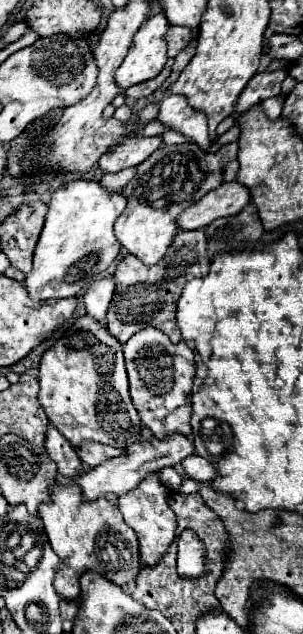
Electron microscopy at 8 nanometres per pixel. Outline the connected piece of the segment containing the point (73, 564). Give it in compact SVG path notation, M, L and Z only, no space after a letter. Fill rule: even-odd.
M55 483L51 491L51 503L39 507L39 517L45 525L45 533L53 551L61 557L55 591L63 599L79 599L79 577L87 571L101 573L105 579L119 587L135 581L141 565L137 533L133 533L133 529L123 523L121 511L117 509L117 495L105 495L97 501L83 503L75 483Z

